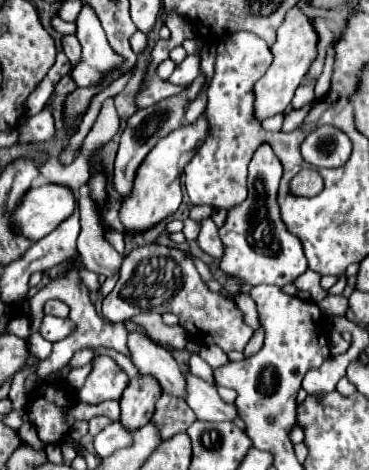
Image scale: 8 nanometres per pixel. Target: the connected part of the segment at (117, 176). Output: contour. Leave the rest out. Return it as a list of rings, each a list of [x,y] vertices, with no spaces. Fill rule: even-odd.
[[[199,73],[199,77],[179,95],[175,97],[169,97],[169,99],[163,99],[159,101],[157,105],[153,107],[145,107],[145,109],[139,109],[129,121],[127,121],[127,129],[123,131],[121,135],[121,143],[119,143],[119,151],[117,151],[117,157],[115,157],[115,169],[113,169],[113,189],[121,195],[121,201],[125,197],[129,197],[131,189],[133,189],[133,181],[135,181],[135,175],[137,175],[137,169],[139,165],[143,163],[145,155],[157,145],[157,141],[161,137],[167,135],[167,131],[175,131],[183,125],[183,115],[185,115],[185,109],[187,105],[197,97],[197,93],[201,91],[205,83],[205,77],[203,73]]]

